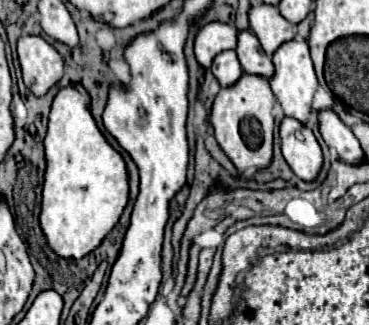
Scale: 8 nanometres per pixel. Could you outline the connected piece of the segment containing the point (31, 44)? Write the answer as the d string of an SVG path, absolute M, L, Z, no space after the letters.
M20 36L18 60L24 84L36 94L44 96L64 72L64 62L58 50L42 36Z

